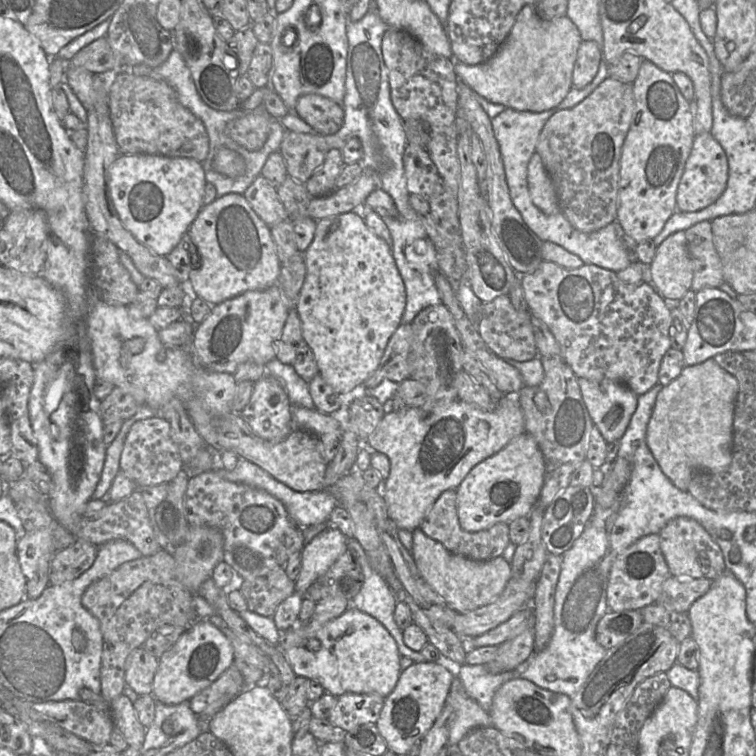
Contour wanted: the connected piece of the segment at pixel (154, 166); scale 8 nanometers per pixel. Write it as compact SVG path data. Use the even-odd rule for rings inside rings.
M120 154L109 170L112 203L123 226L155 254L167 257L203 208L204 164L191 158Z

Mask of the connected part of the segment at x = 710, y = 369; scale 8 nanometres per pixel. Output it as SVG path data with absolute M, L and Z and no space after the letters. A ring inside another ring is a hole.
M714 358L683 368L680 375L659 391L647 424L646 443L663 473L680 490L688 491L695 471L723 473L732 461L733 417L739 391L736 378L720 367Z

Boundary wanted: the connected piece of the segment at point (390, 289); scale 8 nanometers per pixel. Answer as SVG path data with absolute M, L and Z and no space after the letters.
M360 210L317 220L313 241L303 253L303 257L306 264L306 276L299 293L298 301L295 305L295 310L302 324L302 336L314 353L321 377L338 394L345 395L355 387L363 384L377 369L389 339L401 324L401 318L406 306L406 290L404 282L397 269L391 247L366 225Z

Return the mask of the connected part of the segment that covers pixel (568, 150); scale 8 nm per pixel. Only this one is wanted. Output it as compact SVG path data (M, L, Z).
M611 77L605 78L584 100L570 109L564 109L554 113L545 123L539 135L536 150L542 160L545 170L547 171L553 186L555 188L560 212L566 217L569 223L577 230L583 233L598 231L606 225L617 221L618 211L618 185L620 172L620 158L623 143L628 133L631 119L634 111L634 96L631 84L621 82Z

